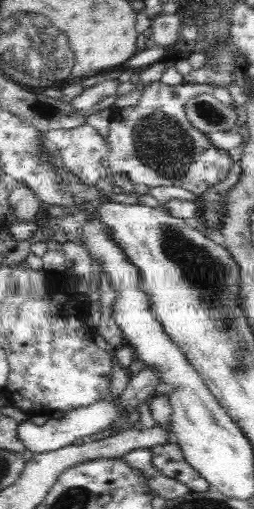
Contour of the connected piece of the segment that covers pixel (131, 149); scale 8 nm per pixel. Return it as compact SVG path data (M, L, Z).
M162 81L147 82L141 86L139 99L134 106L110 111L110 124L106 136L101 136L92 126L82 124L70 130L48 130L45 139L58 150L65 168L71 170L72 174L79 174L88 186L94 186L103 177L112 180L113 174L119 174L122 177L126 176L130 184L144 184L148 188L178 186L199 196L214 184L224 182L234 166L229 151L216 148L208 134L194 127L187 117L186 104L200 94L209 94L226 105L233 102L227 90L216 90L216 86L188 82L168 86Z

